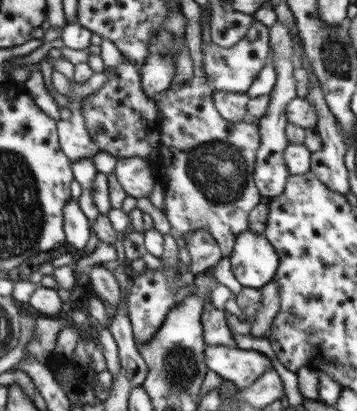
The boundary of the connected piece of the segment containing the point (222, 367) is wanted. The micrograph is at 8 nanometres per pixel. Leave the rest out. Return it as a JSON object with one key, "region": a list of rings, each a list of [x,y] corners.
{"region":[[[208,345],[206,353],[210,371],[238,385],[238,390],[250,387],[268,368],[274,368],[267,355],[254,349]]]}

